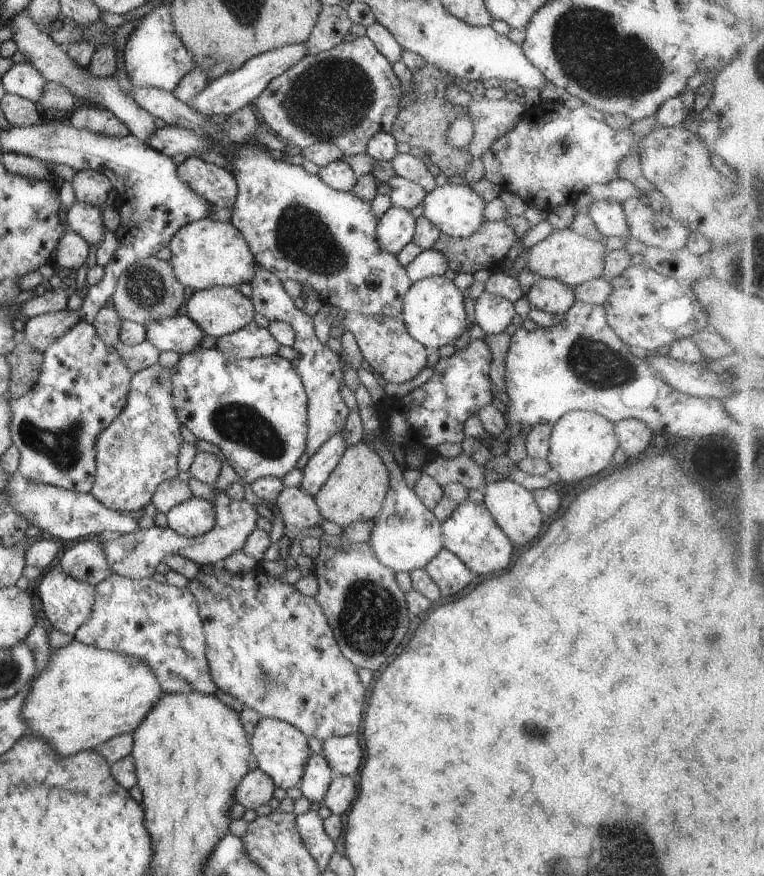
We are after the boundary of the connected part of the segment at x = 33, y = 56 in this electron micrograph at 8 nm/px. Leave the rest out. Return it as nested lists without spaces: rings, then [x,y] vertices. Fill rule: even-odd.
[[[28,9],[22,10],[22,14],[18,12],[11,22],[14,28],[14,36],[12,40],[16,42],[17,50],[20,50],[24,56],[28,54],[28,60],[32,62],[34,68],[44,76],[47,82],[57,82],[66,86],[80,103],[98,105],[101,108],[111,110],[138,140],[146,143],[150,140],[148,136],[152,136],[158,128],[156,128],[156,120],[143,108],[140,108],[136,101],[128,94],[124,94],[124,90],[118,85],[118,78],[110,76],[110,78],[98,78],[92,76],[89,70],[81,67],[73,58],[72,51],[65,46],[56,43],[49,33],[42,32],[34,20],[28,16]]]

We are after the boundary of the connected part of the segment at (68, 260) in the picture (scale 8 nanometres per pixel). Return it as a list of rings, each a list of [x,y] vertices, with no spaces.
[[[68,229],[56,245],[56,264],[59,269],[77,270],[85,264],[88,256],[93,252],[90,245],[79,234]]]

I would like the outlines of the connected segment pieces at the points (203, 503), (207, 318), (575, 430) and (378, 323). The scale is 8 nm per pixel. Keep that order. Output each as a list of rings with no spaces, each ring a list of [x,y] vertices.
[[[192,496],[190,500],[169,510],[166,518],[168,527],[176,534],[197,537],[214,528],[215,510],[210,500]]]
[[[214,286],[209,289],[189,292],[183,313],[189,316],[206,336],[220,338],[232,334],[254,321],[255,308],[251,299],[242,295],[238,288]]]
[[[575,410],[563,414],[553,424],[550,450],[546,459],[552,466],[555,478],[572,484],[608,468],[618,447],[612,421],[592,411]]]
[[[344,311],[342,326],[354,334],[363,359],[372,366],[374,374],[380,374],[387,383],[402,384],[408,382],[428,364],[426,347],[412,338],[401,318],[364,316],[364,314]]]

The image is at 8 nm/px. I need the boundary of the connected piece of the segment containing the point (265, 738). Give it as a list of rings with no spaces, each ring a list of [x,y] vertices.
[[[261,717],[260,722],[256,724],[254,734],[249,737],[251,754],[254,754],[258,762],[258,769],[268,774],[276,787],[288,790],[293,786],[299,786],[306,761],[313,753],[306,738],[298,728],[278,719]]]

